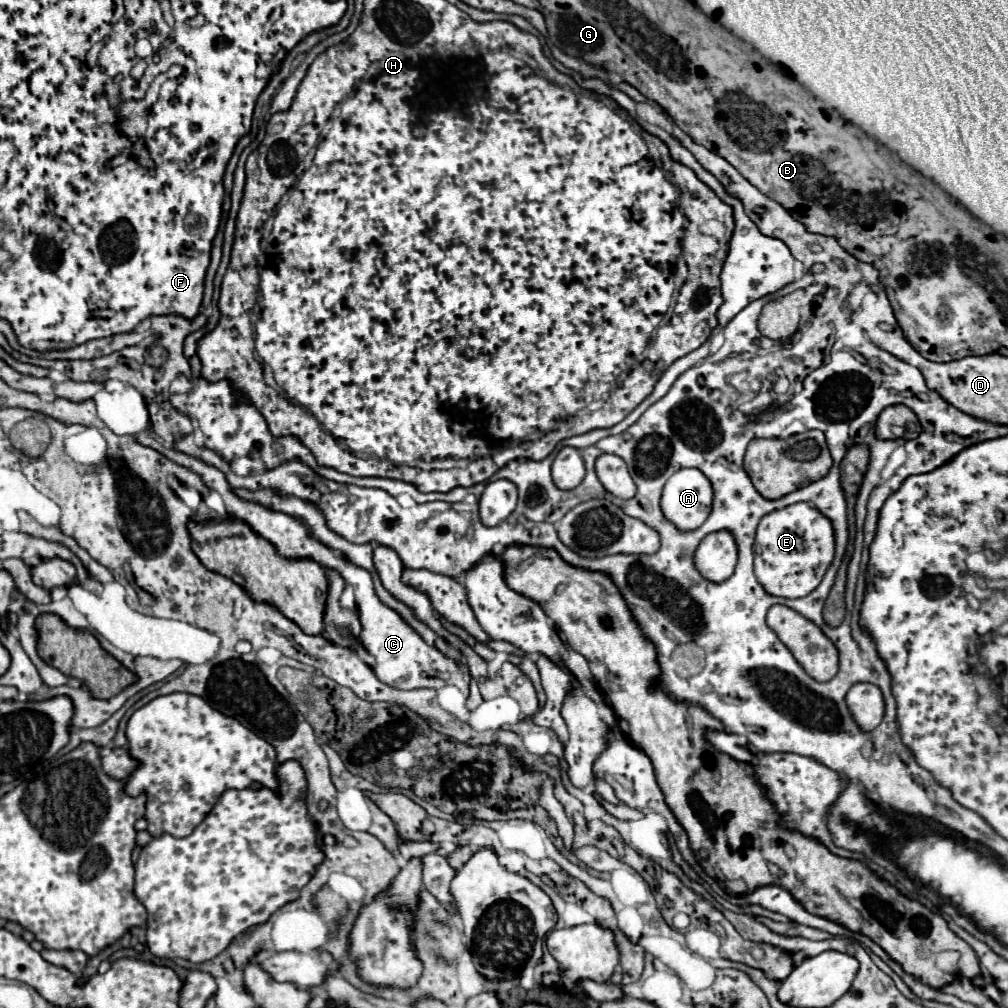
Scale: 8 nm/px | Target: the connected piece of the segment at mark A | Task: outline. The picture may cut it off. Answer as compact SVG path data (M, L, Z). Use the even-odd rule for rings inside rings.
M680 469L664 485L660 507L678 531L694 531L712 509L710 481L698 469Z

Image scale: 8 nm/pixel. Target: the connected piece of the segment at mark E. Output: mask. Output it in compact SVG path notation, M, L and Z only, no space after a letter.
M794 503L760 519L754 541L754 573L760 585L776 597L798 599L812 593L834 557L834 529L808 503Z

